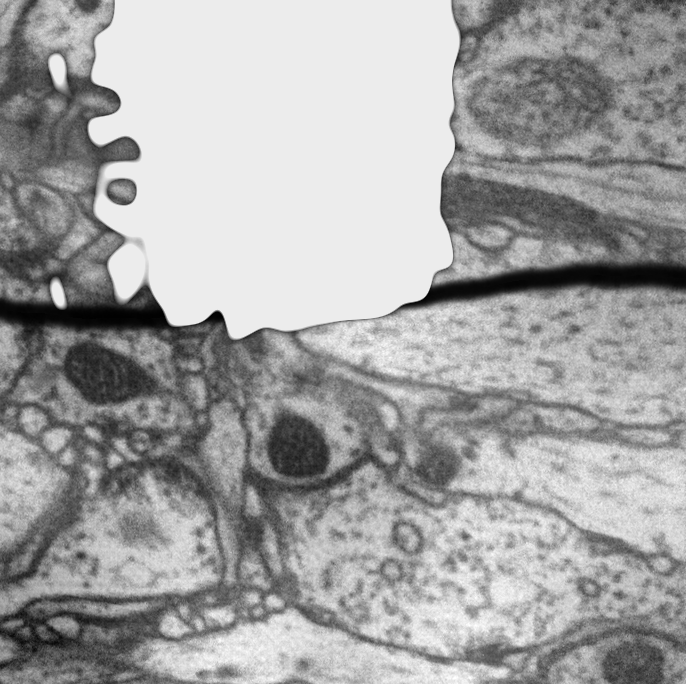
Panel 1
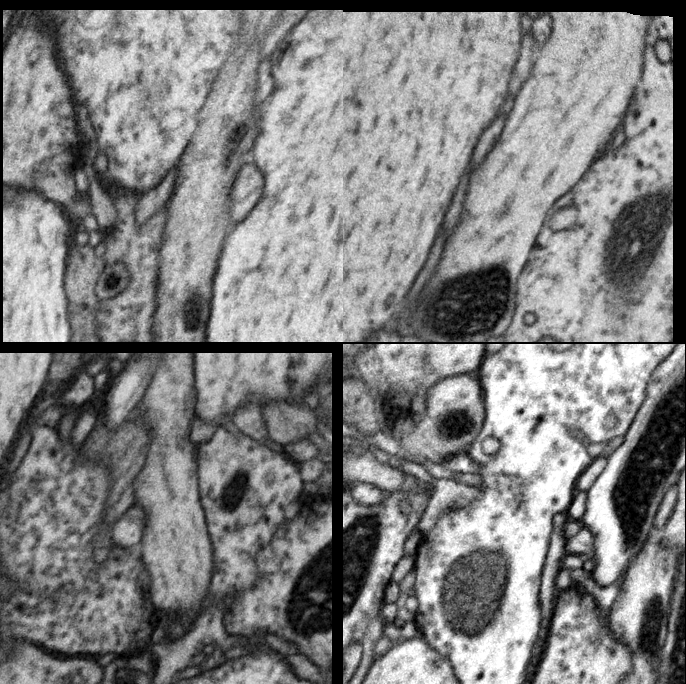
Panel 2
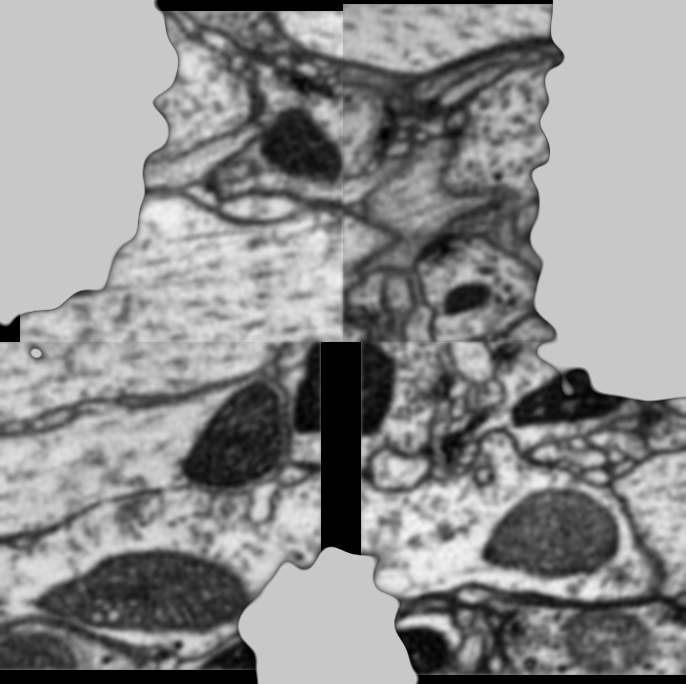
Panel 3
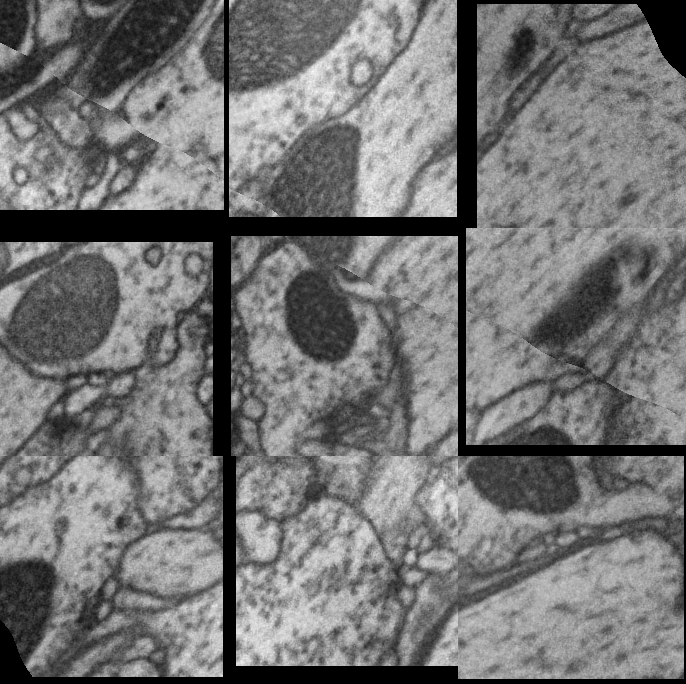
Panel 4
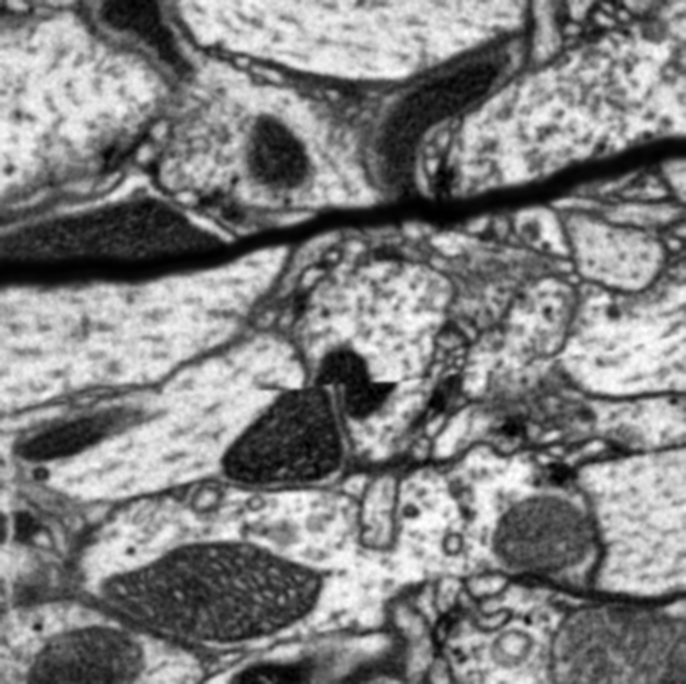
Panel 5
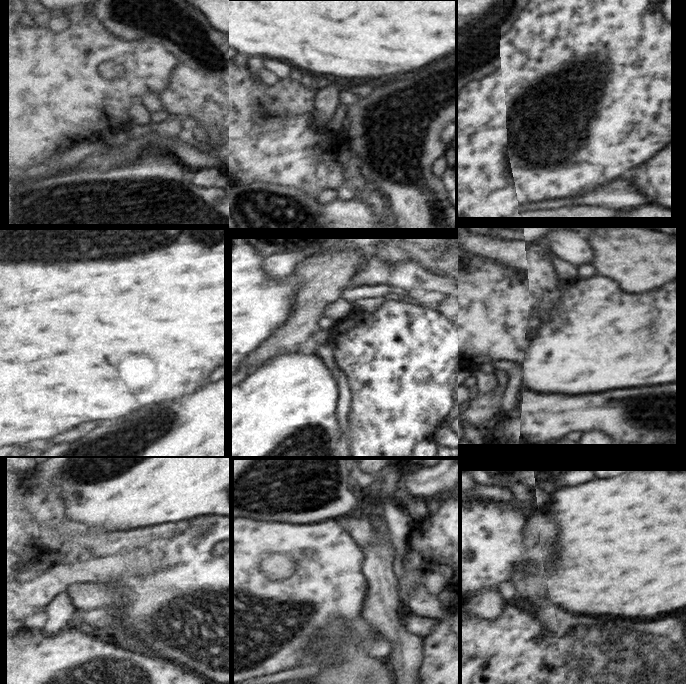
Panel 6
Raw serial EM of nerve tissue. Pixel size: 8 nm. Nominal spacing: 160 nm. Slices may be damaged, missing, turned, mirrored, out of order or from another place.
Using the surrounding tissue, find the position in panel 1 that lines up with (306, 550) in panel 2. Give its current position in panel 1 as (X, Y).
(146, 345)

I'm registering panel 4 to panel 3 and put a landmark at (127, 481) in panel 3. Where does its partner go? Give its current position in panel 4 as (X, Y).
(392, 84)

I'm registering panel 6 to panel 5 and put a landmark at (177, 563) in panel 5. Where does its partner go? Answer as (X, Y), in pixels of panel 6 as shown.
(172, 597)

